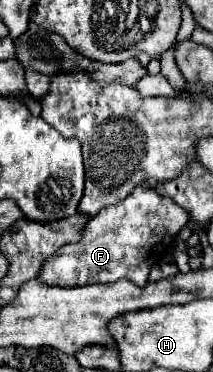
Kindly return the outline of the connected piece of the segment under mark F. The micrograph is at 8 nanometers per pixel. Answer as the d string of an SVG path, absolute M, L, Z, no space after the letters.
M137 185L121 203L105 207L91 217L81 231L81 241L67 243L51 255L43 263L37 279L53 287L81 287L89 283L119 281L125 277L143 287L147 285L149 271L153 267L151 257L160 257L161 249L172 246L165 243L177 239L175 235L185 223L185 209L175 205L171 199L157 195L155 189Z

